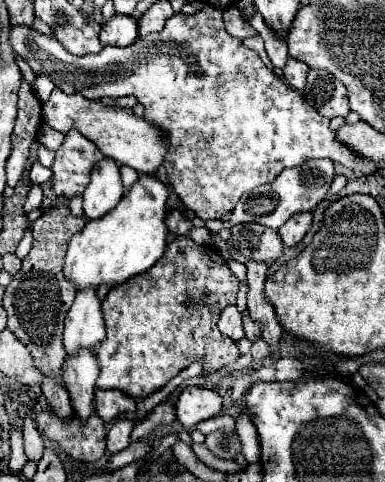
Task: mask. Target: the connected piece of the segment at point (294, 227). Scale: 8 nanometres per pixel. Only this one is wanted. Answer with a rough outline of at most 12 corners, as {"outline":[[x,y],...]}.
{"outline":[[312,212],[294,214],[280,230],[284,246],[296,246],[312,224]]}

